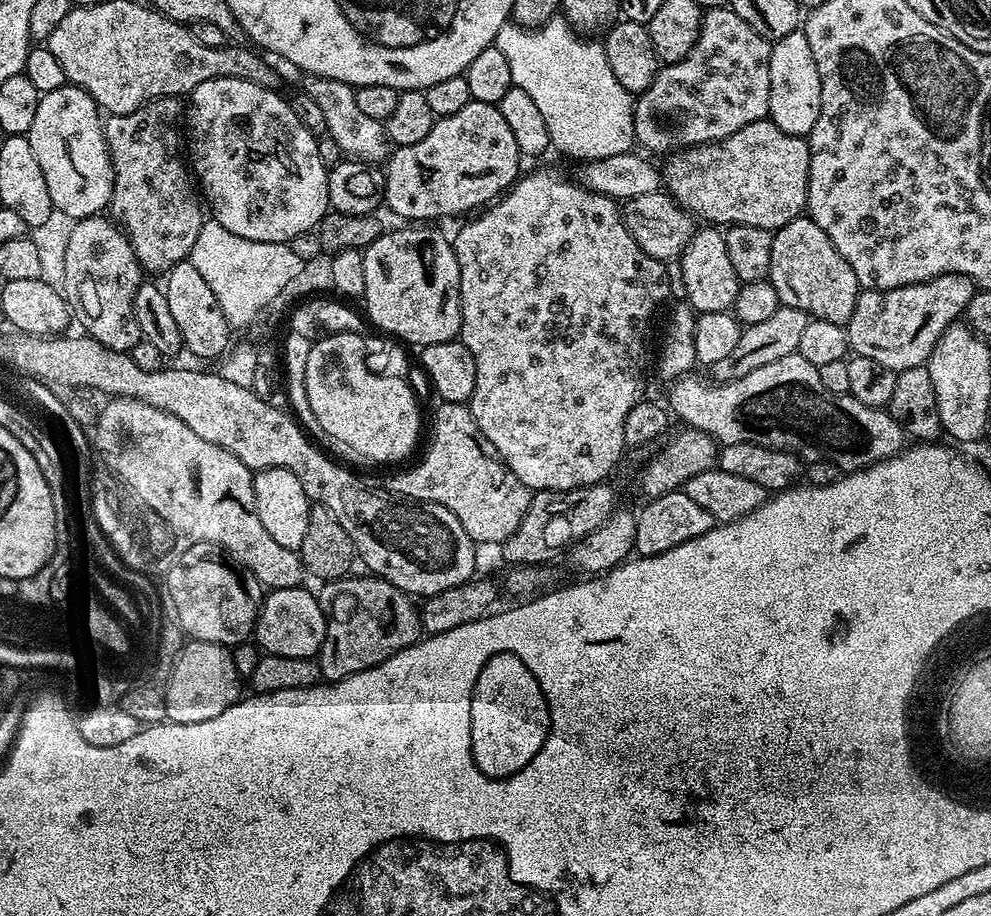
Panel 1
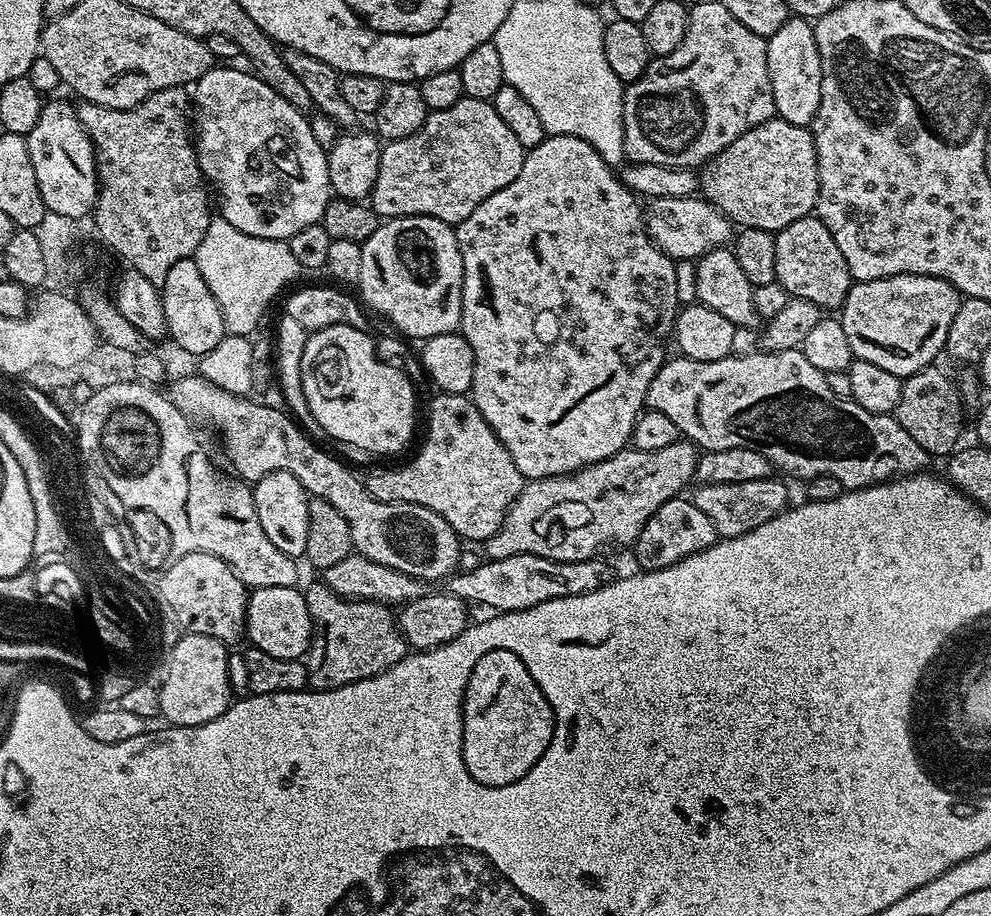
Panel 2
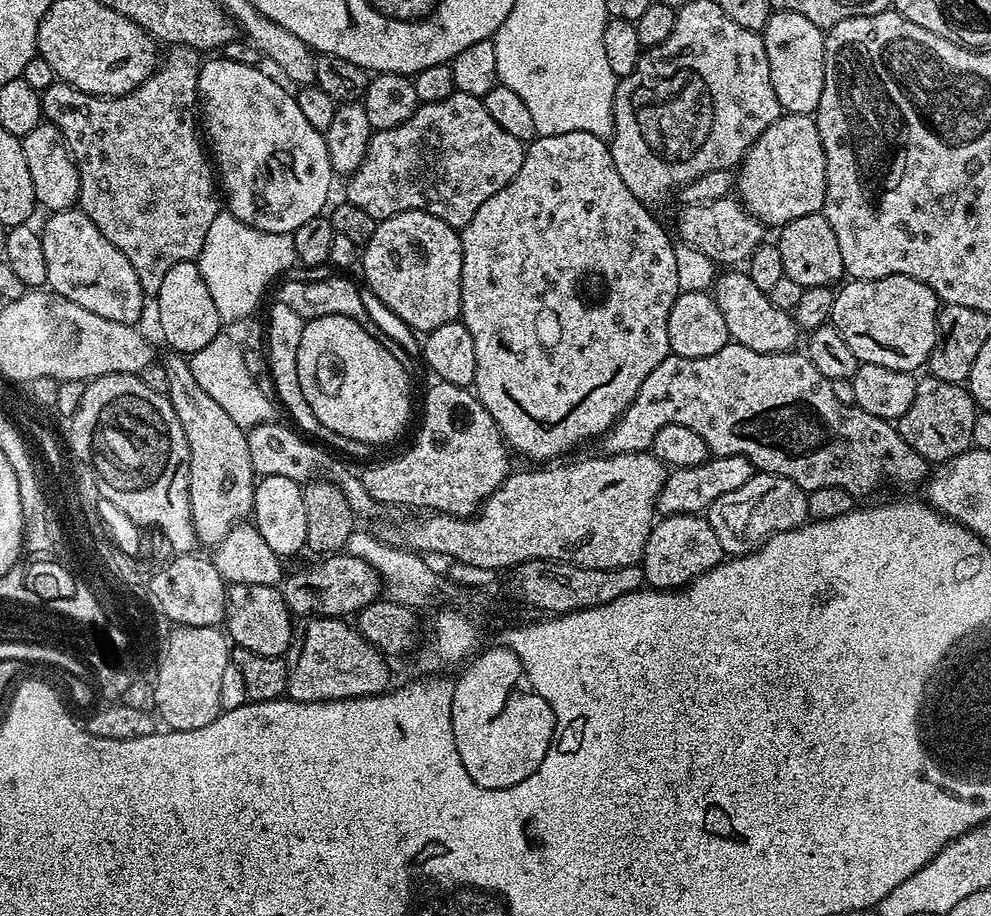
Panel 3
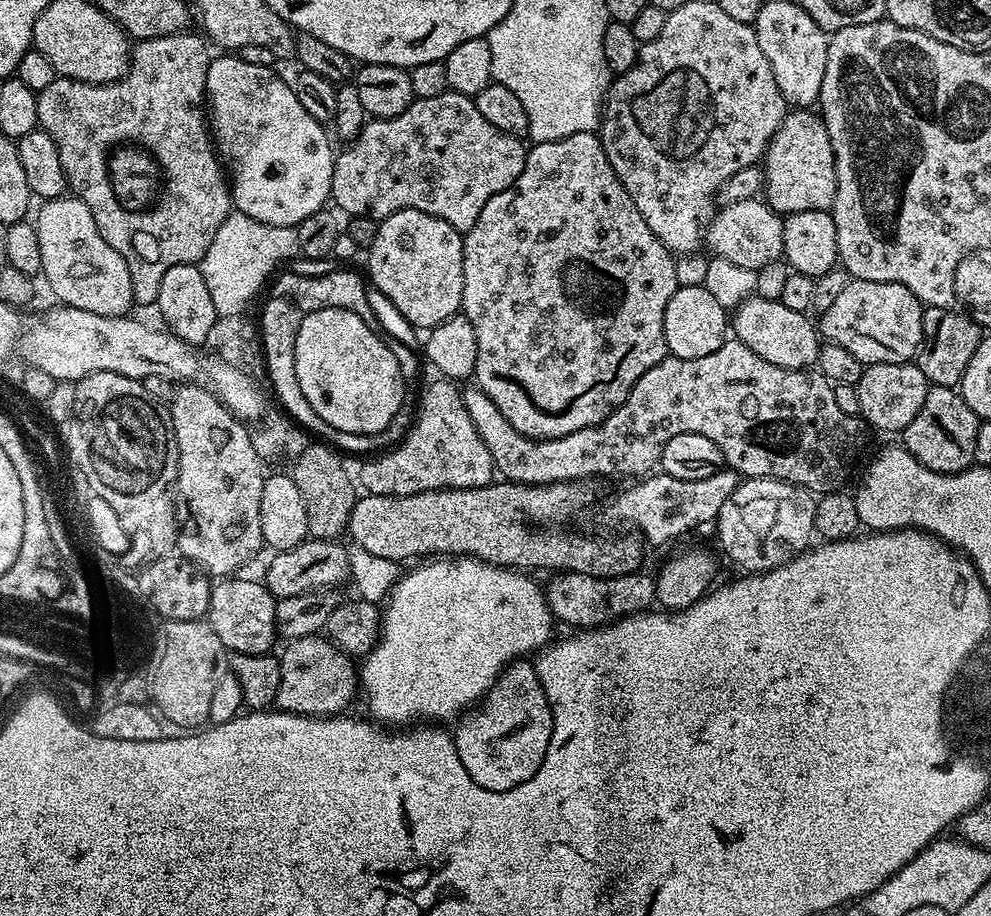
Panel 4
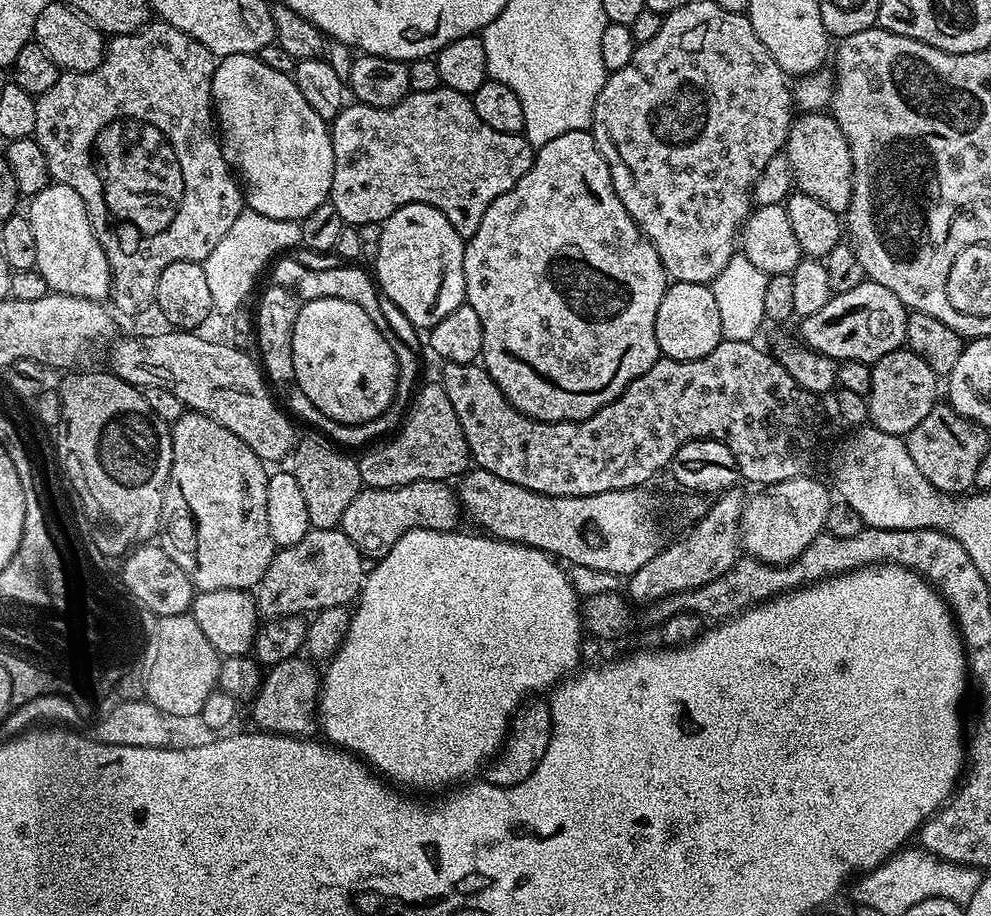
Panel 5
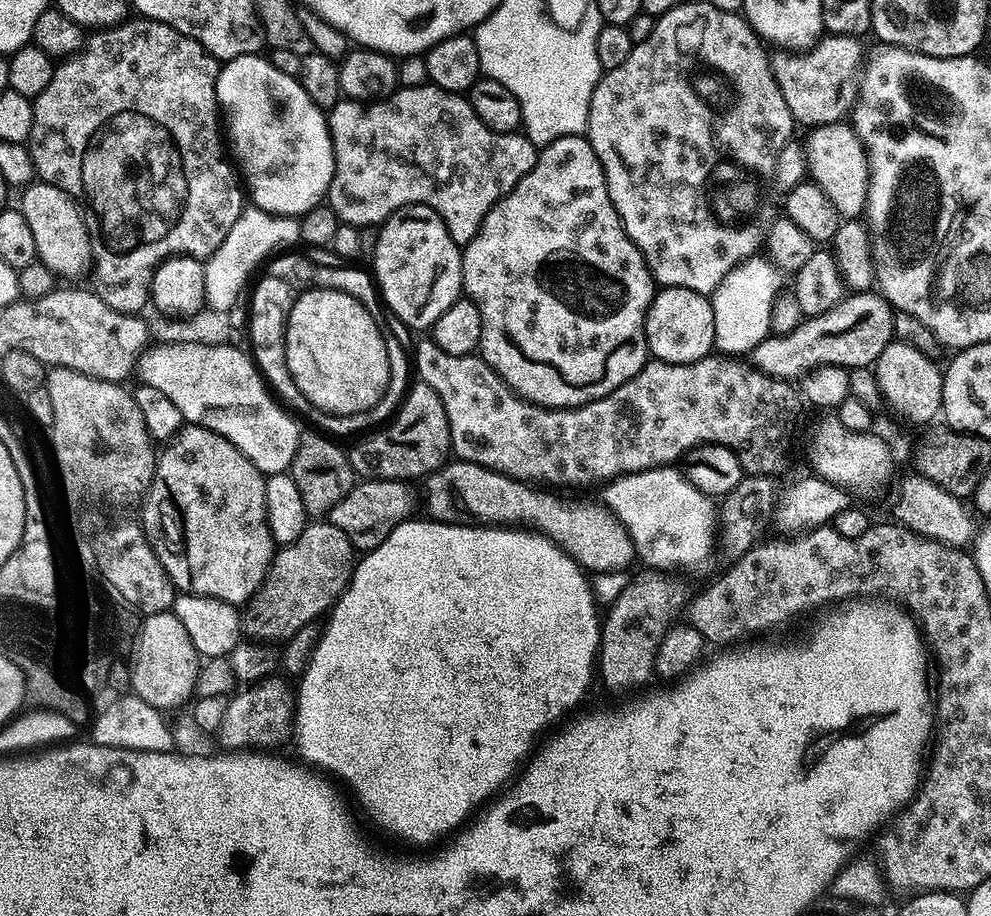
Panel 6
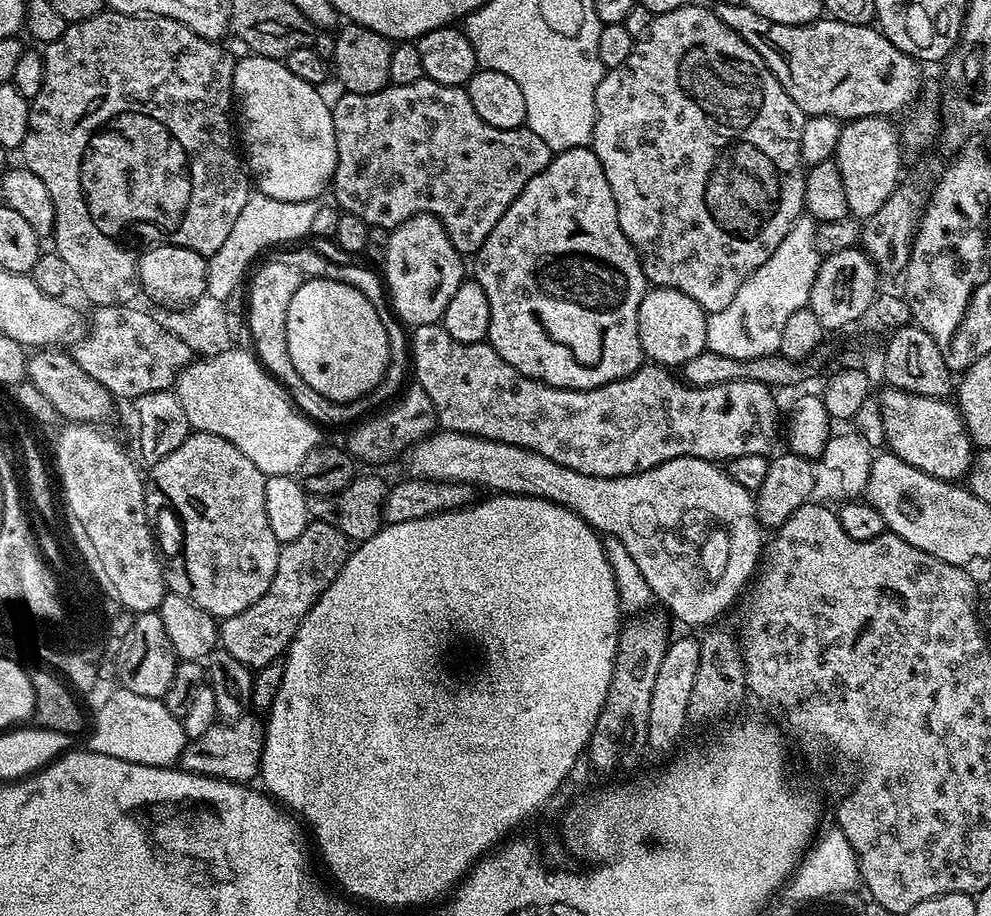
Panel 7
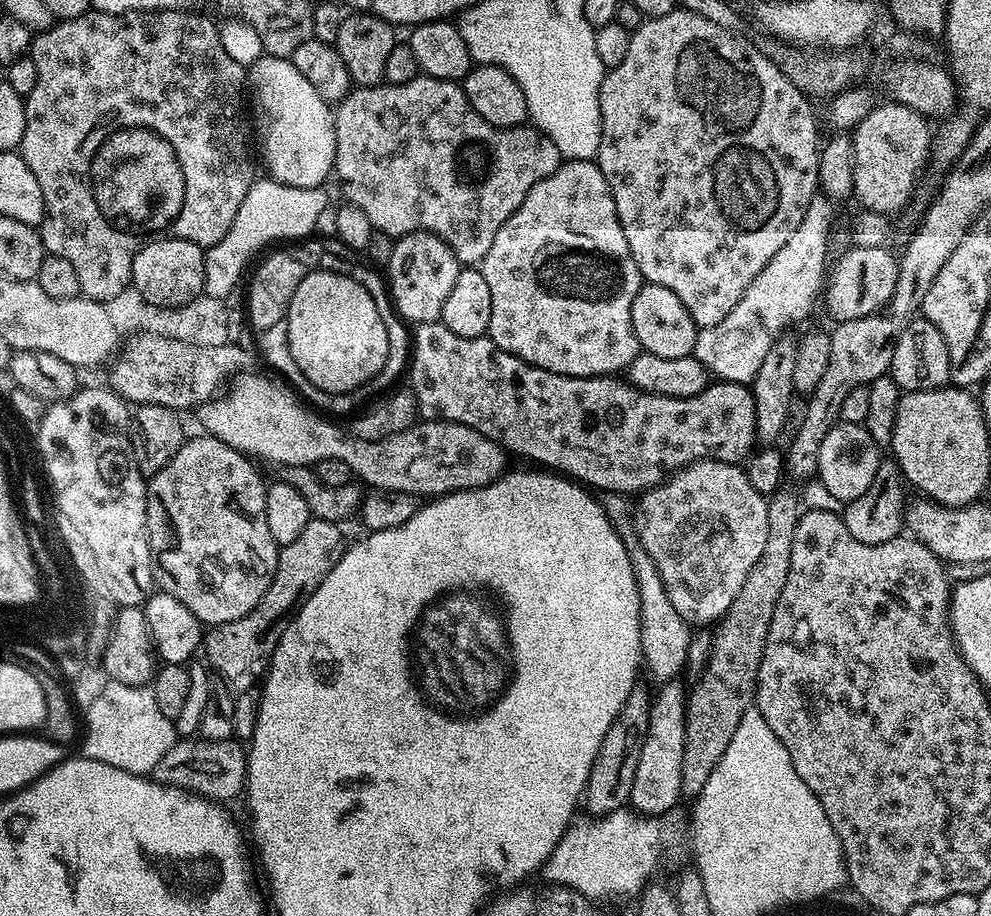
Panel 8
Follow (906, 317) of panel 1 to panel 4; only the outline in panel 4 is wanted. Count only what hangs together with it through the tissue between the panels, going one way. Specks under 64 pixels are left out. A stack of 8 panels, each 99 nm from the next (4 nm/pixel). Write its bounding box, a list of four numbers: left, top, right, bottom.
[818,279,925,366]

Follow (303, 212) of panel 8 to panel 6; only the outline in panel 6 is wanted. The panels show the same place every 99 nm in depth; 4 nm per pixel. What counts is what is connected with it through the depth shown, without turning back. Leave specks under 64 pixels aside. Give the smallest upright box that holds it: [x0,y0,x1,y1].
[204,206,300,313]

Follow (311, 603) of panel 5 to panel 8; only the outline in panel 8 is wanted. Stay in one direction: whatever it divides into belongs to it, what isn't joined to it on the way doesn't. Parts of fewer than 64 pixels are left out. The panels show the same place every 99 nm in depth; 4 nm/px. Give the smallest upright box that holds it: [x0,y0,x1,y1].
[202,518,346,694]

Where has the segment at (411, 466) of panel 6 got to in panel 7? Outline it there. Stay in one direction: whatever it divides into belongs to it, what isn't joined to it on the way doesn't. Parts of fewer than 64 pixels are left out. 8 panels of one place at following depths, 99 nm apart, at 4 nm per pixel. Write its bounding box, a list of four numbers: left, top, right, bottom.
[346,383,438,464]

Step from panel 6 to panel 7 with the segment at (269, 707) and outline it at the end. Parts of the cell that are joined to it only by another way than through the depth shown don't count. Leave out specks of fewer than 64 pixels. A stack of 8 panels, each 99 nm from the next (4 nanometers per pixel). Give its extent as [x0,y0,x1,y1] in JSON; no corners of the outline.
[178,714,264,782]

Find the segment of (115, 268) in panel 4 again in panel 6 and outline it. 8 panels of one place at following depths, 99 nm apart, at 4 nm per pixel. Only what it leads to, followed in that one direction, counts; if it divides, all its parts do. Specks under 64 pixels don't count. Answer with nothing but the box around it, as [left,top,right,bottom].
[18,182,90,278]

